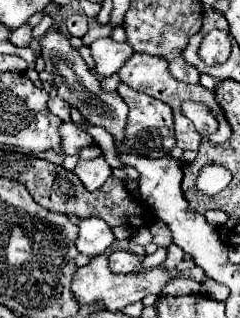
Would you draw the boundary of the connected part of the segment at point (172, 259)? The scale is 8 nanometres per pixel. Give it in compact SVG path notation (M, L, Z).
M171 243L167 251L169 251L169 255L167 255L167 261L163 263L163 267L171 271L171 269L175 269L175 267L177 267L177 263L183 259L183 255L185 255L185 253L183 253L183 249L181 249L179 245L175 245L175 243Z

